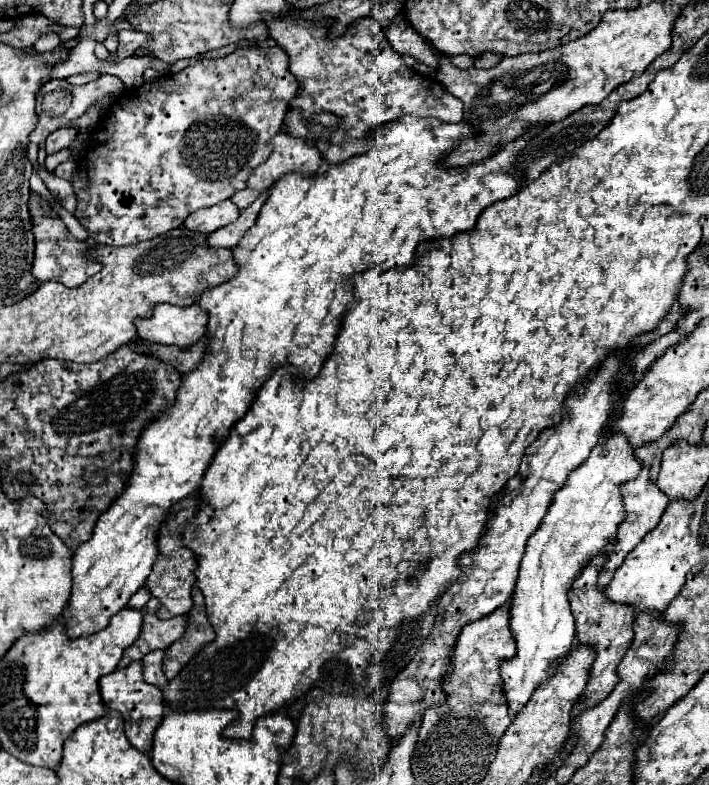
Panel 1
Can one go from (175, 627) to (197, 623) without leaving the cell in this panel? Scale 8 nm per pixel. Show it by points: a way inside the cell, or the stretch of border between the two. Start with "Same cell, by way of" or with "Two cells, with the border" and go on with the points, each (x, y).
Two cells, with the border (165, 651), (174, 642), (176, 642), (176, 640), (179, 640), (186, 633), (186, 628), (188, 625), (187, 615)

